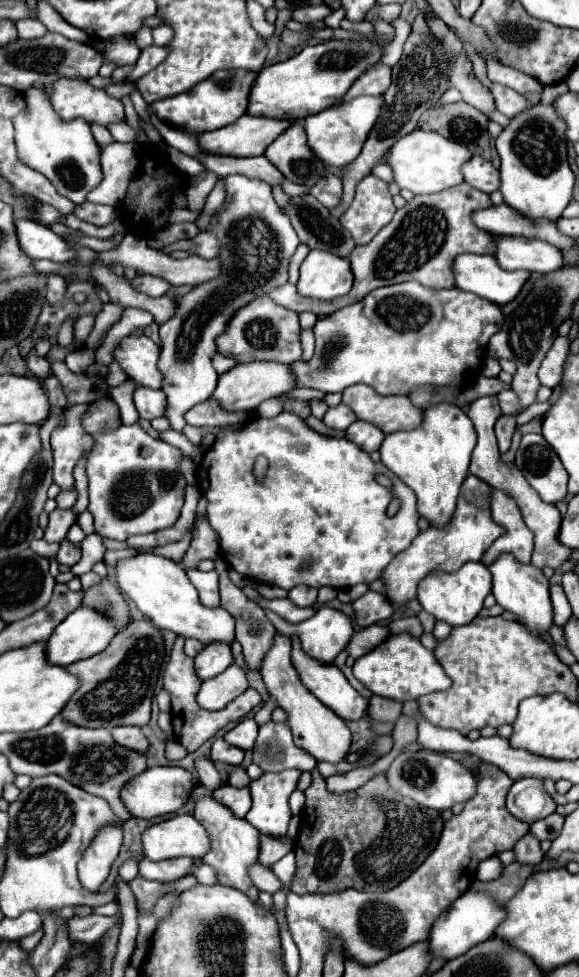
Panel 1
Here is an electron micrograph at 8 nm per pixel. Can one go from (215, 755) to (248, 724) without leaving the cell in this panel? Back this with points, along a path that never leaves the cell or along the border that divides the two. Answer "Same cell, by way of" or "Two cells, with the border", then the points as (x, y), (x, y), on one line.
Two cells, with the border (223, 738), (228, 744), (231, 744), (232, 746), (235, 746), (236, 748), (245, 751)

